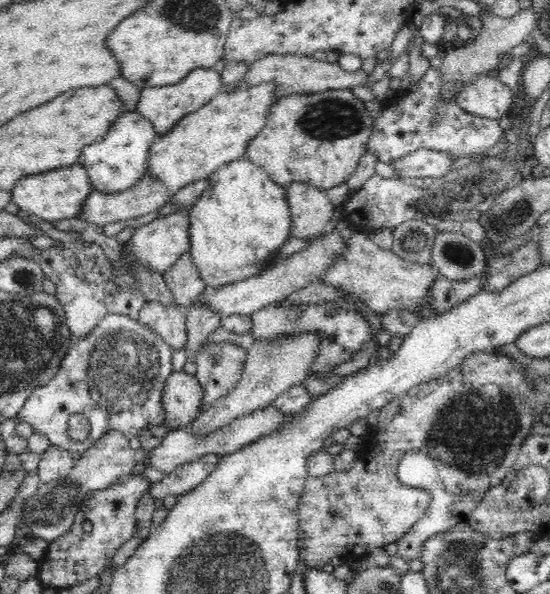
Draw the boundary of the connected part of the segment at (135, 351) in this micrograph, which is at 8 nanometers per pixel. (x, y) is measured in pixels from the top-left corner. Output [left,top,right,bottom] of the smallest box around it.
[17,314,173,460]

